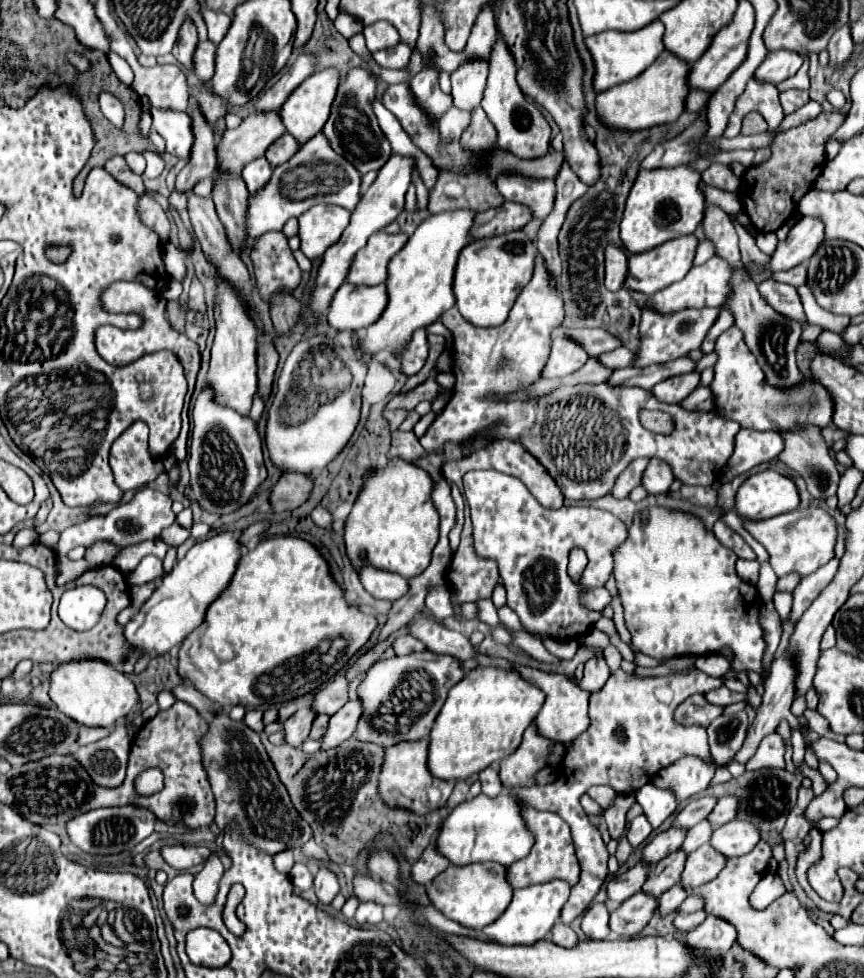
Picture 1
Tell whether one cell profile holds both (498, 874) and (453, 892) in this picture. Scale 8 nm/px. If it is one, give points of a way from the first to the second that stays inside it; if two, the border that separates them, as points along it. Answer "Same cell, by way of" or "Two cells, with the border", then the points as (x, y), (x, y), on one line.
Same cell, by way of (475, 877)

